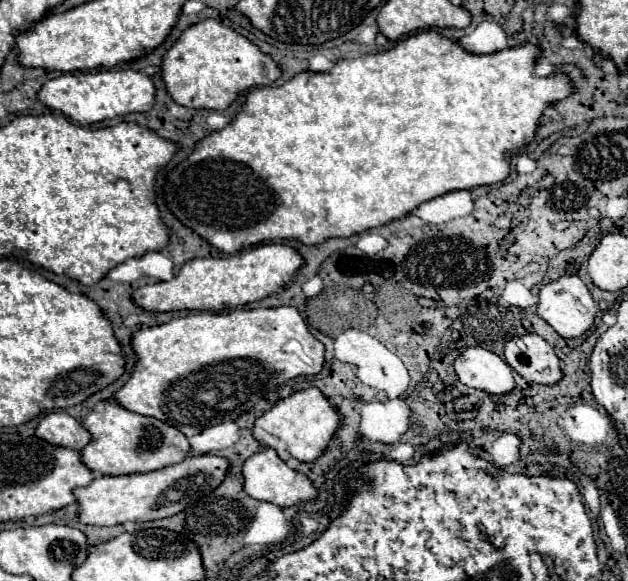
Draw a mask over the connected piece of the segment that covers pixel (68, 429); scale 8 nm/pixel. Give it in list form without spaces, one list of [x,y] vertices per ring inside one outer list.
[[[48,412],[38,428],[36,436],[62,448],[72,448],[72,450],[82,450],[90,442],[90,434],[66,412]]]

